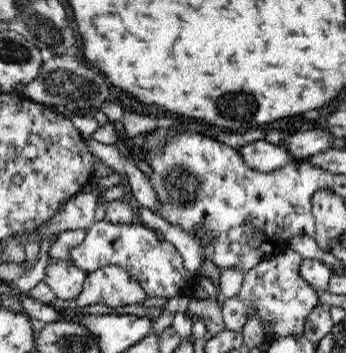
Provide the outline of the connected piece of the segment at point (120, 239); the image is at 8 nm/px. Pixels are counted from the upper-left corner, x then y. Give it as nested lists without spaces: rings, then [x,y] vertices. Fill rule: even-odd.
[[[100,191],[100,193],[95,194],[96,207],[94,209],[94,221],[96,223],[86,231],[85,238],[80,245],[69,249],[71,251],[71,260],[87,273],[107,265],[118,265],[127,272],[130,272],[130,276],[138,280],[138,283],[144,288],[148,297],[165,297],[166,299],[170,299],[171,297],[184,295],[182,293],[188,293],[186,279],[188,279],[189,273],[182,265],[182,258],[178,250],[174,248],[174,245],[165,240],[158,231],[150,229],[140,222],[120,224],[106,221],[105,209],[108,202],[100,200],[102,192]]]

